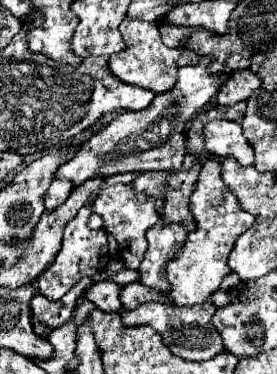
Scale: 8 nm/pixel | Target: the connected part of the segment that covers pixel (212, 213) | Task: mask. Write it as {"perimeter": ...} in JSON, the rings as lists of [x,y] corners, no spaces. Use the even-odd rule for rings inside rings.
{"perimeter":[[[215,159],[205,161],[205,165],[203,165],[203,169],[199,173],[199,181],[197,181],[195,191],[191,195],[191,211],[195,215],[197,229],[193,233],[189,233],[189,239],[185,241],[183,249],[167,265],[167,279],[171,283],[171,299],[175,303],[179,303],[179,305],[205,303],[207,297],[219,289],[219,285],[225,279],[225,275],[231,273],[231,269],[227,265],[227,255],[231,253],[231,247],[235,245],[237,237],[253,225],[253,215],[249,215],[247,211],[243,211],[239,207],[233,191],[229,191],[229,187],[223,183],[223,179],[221,179],[221,165]]]}

